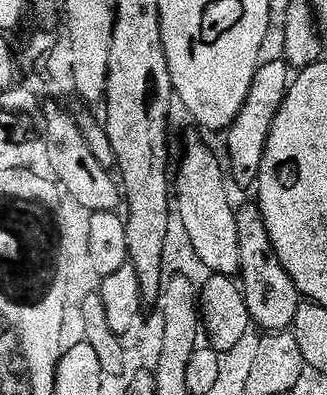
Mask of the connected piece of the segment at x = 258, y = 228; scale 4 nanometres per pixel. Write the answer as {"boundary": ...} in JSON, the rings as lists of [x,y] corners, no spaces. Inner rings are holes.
{"boundary":[[[259,205],[240,206],[236,211],[238,224],[238,248],[240,249],[240,273],[238,281],[244,291],[246,308],[250,312],[253,323],[264,332],[288,332],[292,330],[292,321],[298,316],[298,308],[302,301],[300,289],[290,280],[286,268],[282,268],[282,260],[278,260],[278,252],[274,252],[274,244],[270,240],[270,232],[266,232],[266,220],[262,216]]]}

